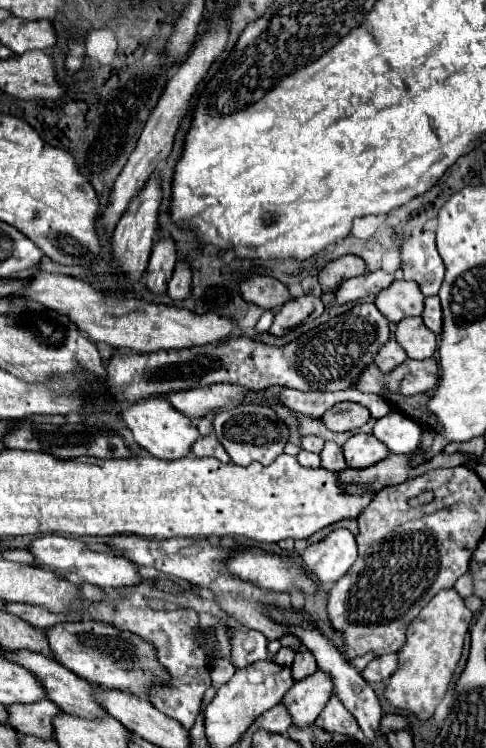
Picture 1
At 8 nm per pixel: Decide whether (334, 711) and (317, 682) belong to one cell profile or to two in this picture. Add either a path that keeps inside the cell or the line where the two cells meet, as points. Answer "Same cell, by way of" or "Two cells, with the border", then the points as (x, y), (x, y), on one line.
Two cells, with the border (314, 723), (317, 716), (328, 704), (331, 696), (334, 695)

